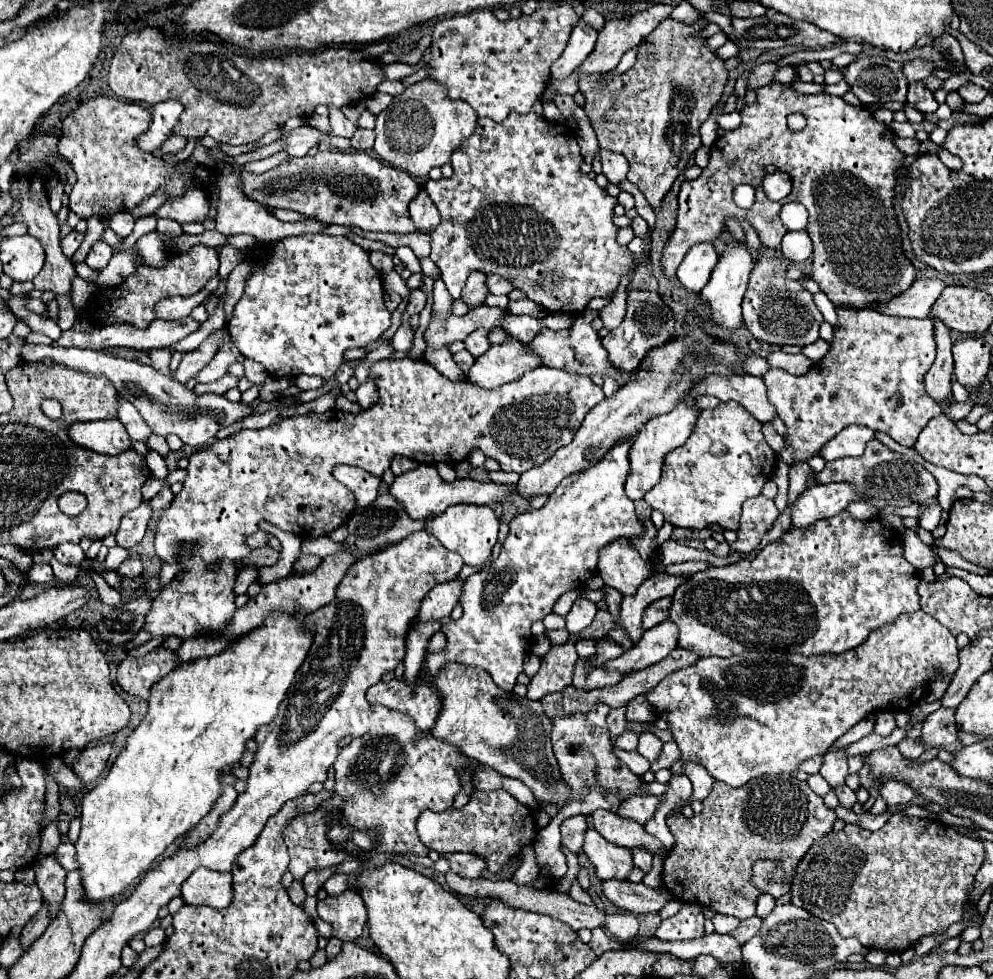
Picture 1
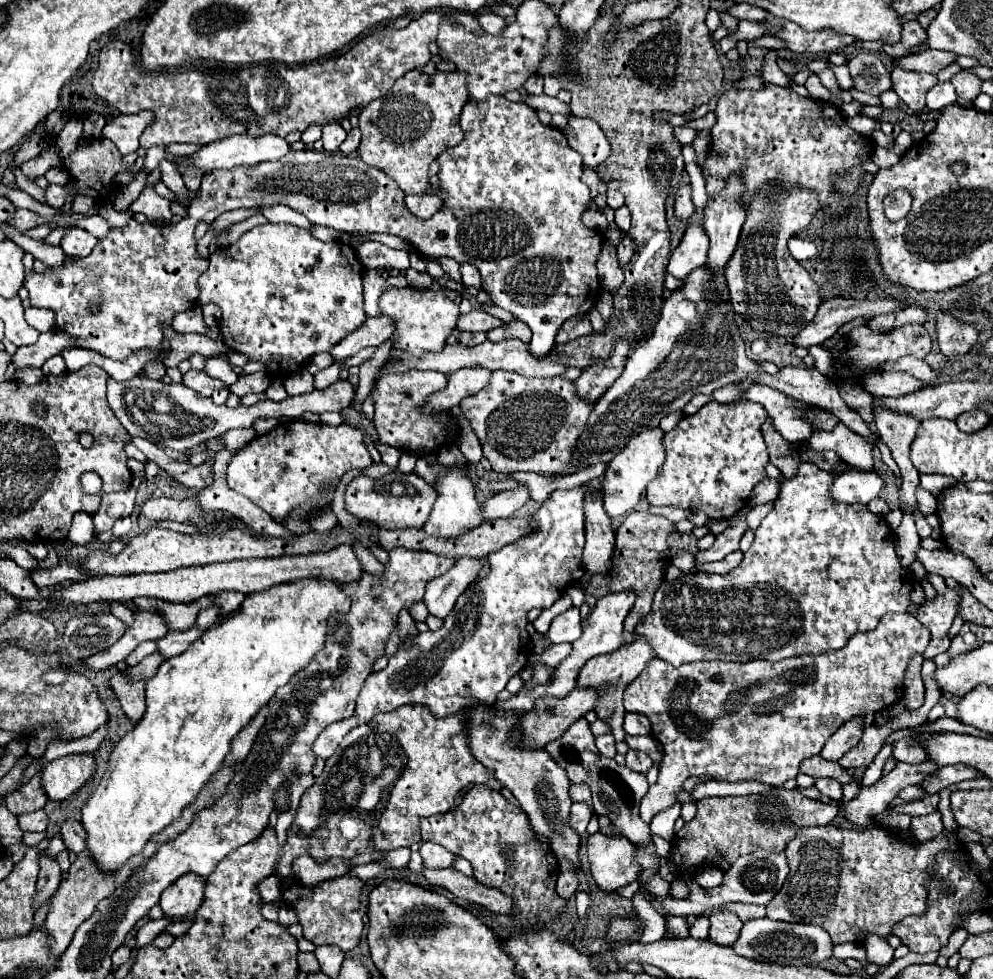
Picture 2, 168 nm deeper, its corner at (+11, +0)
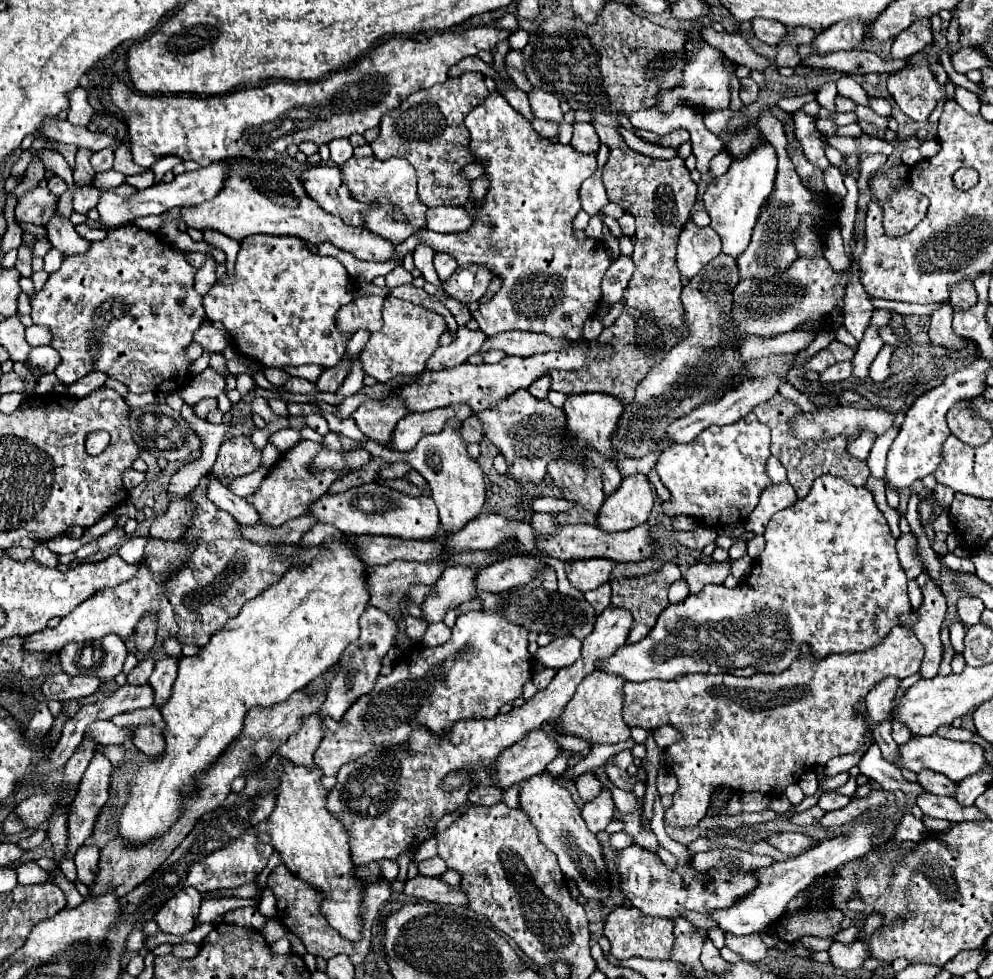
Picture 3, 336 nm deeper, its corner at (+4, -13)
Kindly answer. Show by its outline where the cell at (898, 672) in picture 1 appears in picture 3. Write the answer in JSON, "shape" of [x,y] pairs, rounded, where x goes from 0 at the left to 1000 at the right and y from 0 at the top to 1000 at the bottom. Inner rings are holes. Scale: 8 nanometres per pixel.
{"shape":[[[898,640],[884,661],[868,667],[834,669],[830,673],[818,671],[814,661],[798,679],[785,689],[759,687],[757,692],[741,689],[685,689],[677,696],[649,696],[628,700],[626,732],[632,743],[659,745],[667,741],[677,741],[687,747],[687,757],[679,759],[671,771],[675,788],[683,796],[683,808],[679,810],[679,820],[671,826],[669,839],[673,845],[695,847],[701,845],[709,835],[715,814],[723,806],[735,806],[743,810],[765,808],[769,812],[788,812],[790,804],[804,800],[808,790],[832,781],[838,773],[862,769],[872,759],[872,736],[864,730],[862,718],[874,710],[874,706],[892,692],[916,692],[926,685],[931,671],[931,661],[924,651],[910,642]]]}

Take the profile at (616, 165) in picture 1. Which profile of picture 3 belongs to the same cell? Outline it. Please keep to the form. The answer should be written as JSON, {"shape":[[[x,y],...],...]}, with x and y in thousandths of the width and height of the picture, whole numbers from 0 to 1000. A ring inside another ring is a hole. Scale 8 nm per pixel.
{"shape":[[[578,126],[578,140],[576,140],[576,150],[580,150],[580,154],[602,154],[604,144],[600,138],[600,132],[596,126]]]}

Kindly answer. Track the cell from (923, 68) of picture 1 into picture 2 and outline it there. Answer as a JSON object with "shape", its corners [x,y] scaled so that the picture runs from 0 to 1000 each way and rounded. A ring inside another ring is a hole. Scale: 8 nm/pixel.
{"shape":[[[932,51],[927,55],[915,55],[911,59],[901,61],[899,65],[907,72],[919,72],[919,74],[934,74],[944,76],[948,69],[956,67],[964,57],[960,53],[950,51]]]}

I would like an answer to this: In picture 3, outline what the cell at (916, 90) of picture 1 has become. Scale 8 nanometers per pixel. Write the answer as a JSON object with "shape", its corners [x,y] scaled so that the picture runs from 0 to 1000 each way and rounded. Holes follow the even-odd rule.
{"shape":[[[924,54],[914,58],[914,66],[896,75],[894,93],[900,97],[904,109],[920,124],[933,124],[943,105],[953,97],[935,70],[935,60]]]}

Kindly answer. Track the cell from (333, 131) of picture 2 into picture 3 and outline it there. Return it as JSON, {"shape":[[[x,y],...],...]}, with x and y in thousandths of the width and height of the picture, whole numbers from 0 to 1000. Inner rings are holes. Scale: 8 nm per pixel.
{"shape":[[[336,142],[332,146],[332,162],[342,171],[344,166],[348,166],[356,156],[356,150],[352,148],[350,142]]]}

